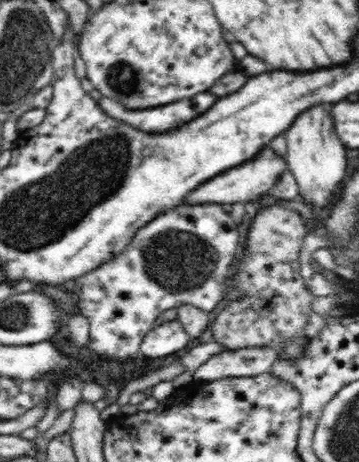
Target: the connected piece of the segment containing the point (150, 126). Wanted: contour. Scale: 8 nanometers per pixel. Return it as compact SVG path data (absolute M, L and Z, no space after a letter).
M210 91L193 96L191 100L179 100L175 104L167 104L161 108L149 108L149 110L139 110L139 112L127 110L123 104L115 102L109 98L101 98L99 107L103 109L105 115L137 128L143 132L169 132L181 128L187 120L202 116L207 110L218 102L219 98Z

